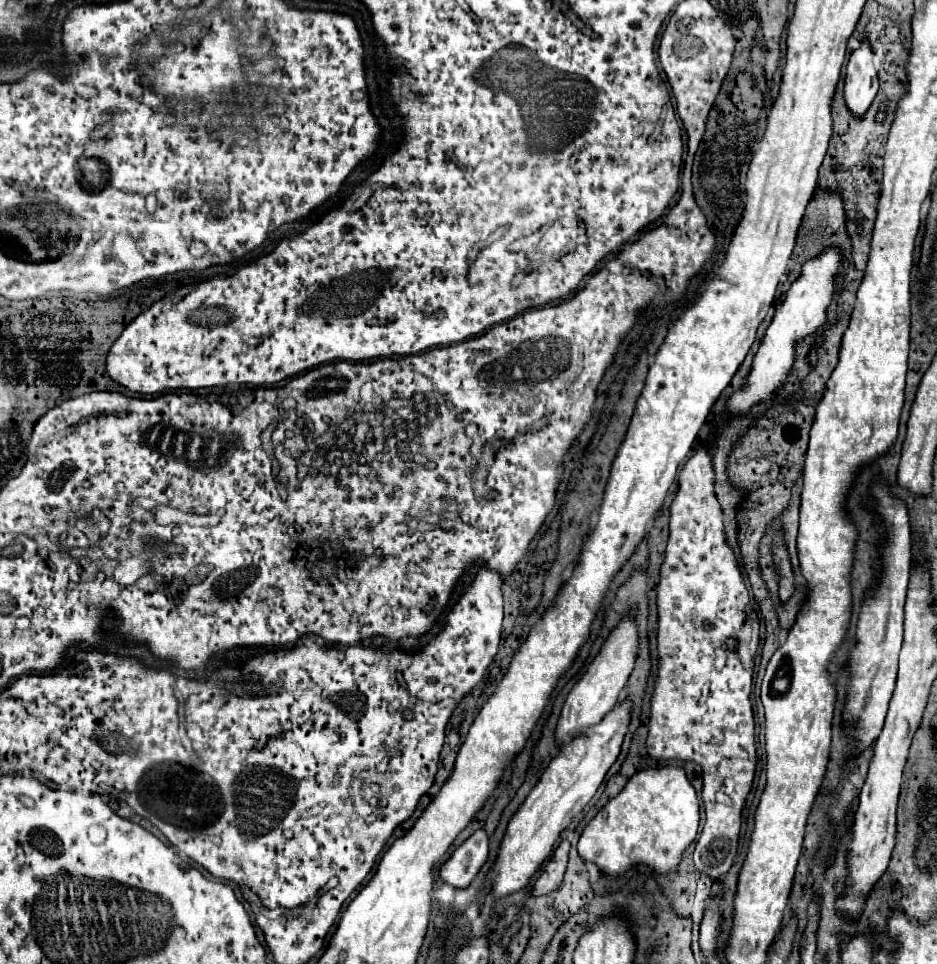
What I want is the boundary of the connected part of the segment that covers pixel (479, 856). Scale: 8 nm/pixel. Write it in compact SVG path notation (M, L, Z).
M485 830L473 832L439 868L439 876L443 882L455 888L467 888L473 878L479 874L481 866L489 856L489 838Z

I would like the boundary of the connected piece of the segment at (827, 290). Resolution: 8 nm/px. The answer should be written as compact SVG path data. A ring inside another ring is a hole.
M827 248L819 258L805 262L801 278L793 282L793 286L787 292L787 298L779 304L775 318L765 332L765 338L759 346L759 352L755 354L753 368L749 372L745 386L731 396L731 400L727 404L729 410L739 412L739 410L747 410L755 404L761 404L765 400L769 400L769 402L775 400L773 394L777 392L777 388L783 386L787 374L791 372L795 344L801 338L819 332L827 320L827 306L833 300L833 276L839 270L839 266L841 266L841 252L837 248Z

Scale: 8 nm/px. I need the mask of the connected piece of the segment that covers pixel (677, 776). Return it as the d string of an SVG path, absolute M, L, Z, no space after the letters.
M681 766L649 768L633 774L625 788L611 798L585 826L577 850L609 876L623 874L629 866L641 862L655 868L657 874L673 870L683 850L695 840L699 824L699 798Z

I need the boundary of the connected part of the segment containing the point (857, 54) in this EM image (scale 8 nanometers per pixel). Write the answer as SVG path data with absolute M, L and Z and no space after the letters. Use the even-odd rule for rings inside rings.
M867 42L855 50L847 64L845 74L845 106L853 118L861 118L867 114L873 98L877 94L877 72L873 66L873 52Z

